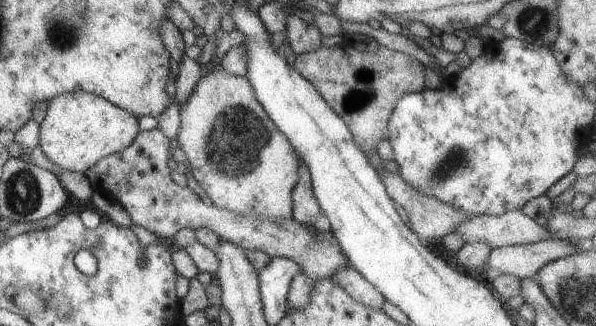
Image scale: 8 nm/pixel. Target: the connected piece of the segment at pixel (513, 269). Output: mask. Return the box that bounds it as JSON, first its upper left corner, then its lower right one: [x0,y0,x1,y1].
[484,238,576,279]

